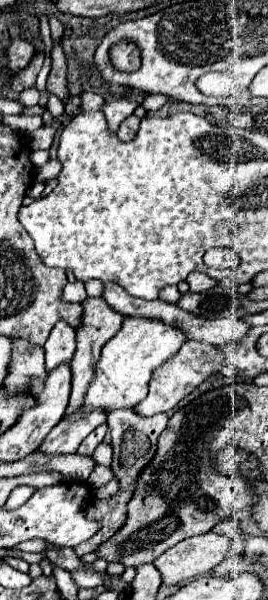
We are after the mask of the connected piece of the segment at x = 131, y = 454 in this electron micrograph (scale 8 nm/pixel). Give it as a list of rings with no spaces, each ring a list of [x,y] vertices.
[[[133,409],[111,411],[109,413],[107,425],[109,425],[109,431],[113,435],[113,441],[111,441],[111,445],[113,445],[111,469],[113,469],[115,479],[119,481],[121,487],[131,489],[137,483],[139,473],[151,463],[151,459],[157,453],[157,439],[161,435],[161,431],[167,427],[167,421],[169,421],[169,417],[165,413],[153,415],[151,419],[145,419],[141,415],[133,415]]]

